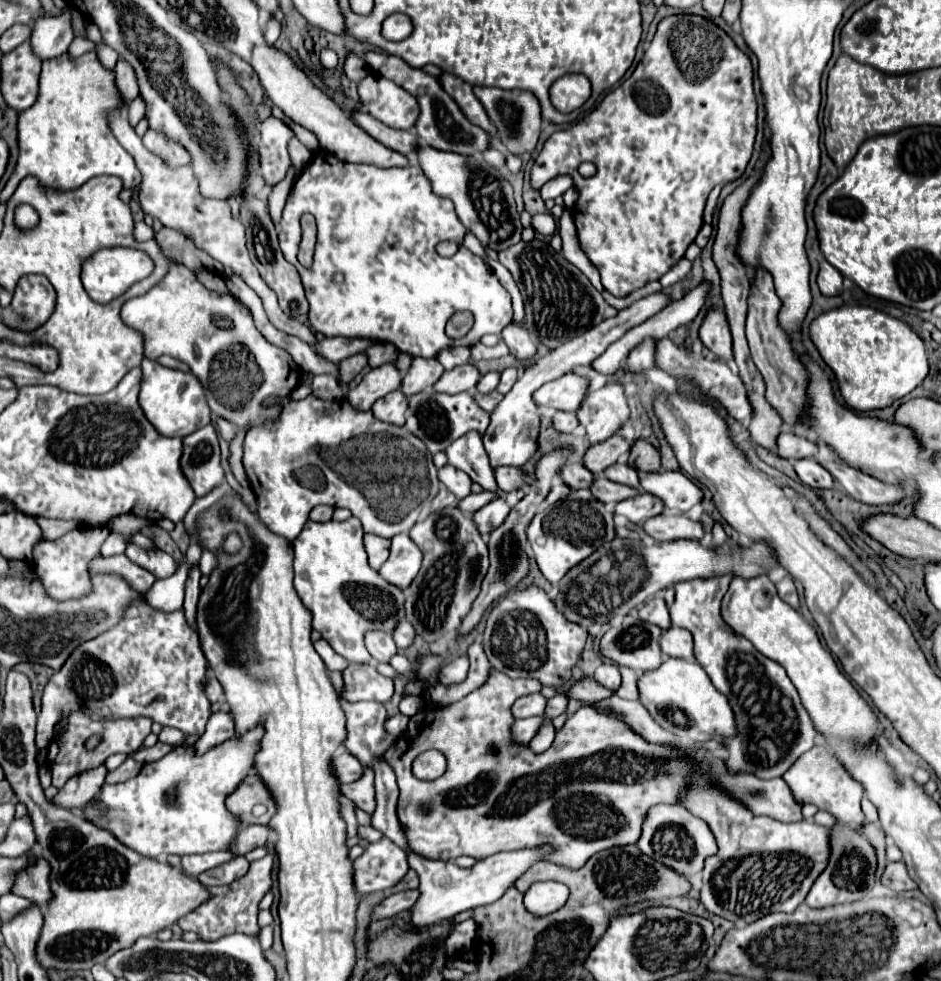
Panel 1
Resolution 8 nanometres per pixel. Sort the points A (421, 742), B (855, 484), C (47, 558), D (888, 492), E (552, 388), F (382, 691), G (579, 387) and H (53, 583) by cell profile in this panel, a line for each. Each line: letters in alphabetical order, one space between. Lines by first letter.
A
B D
C H
E G
F

